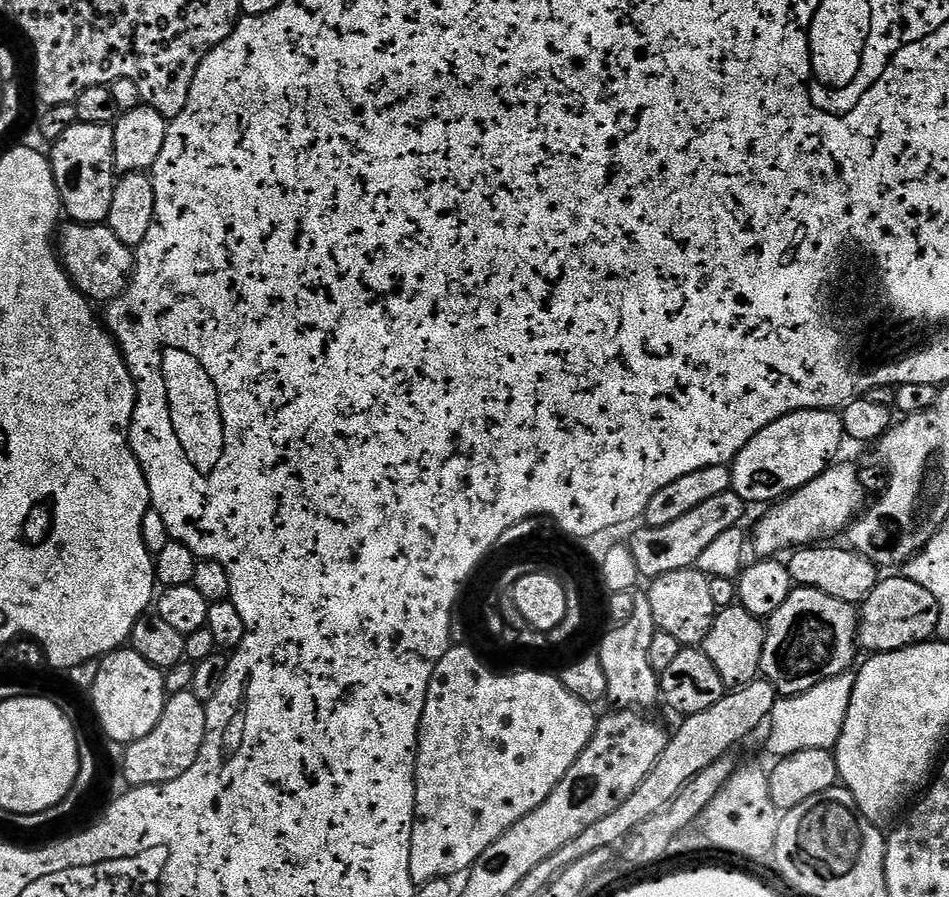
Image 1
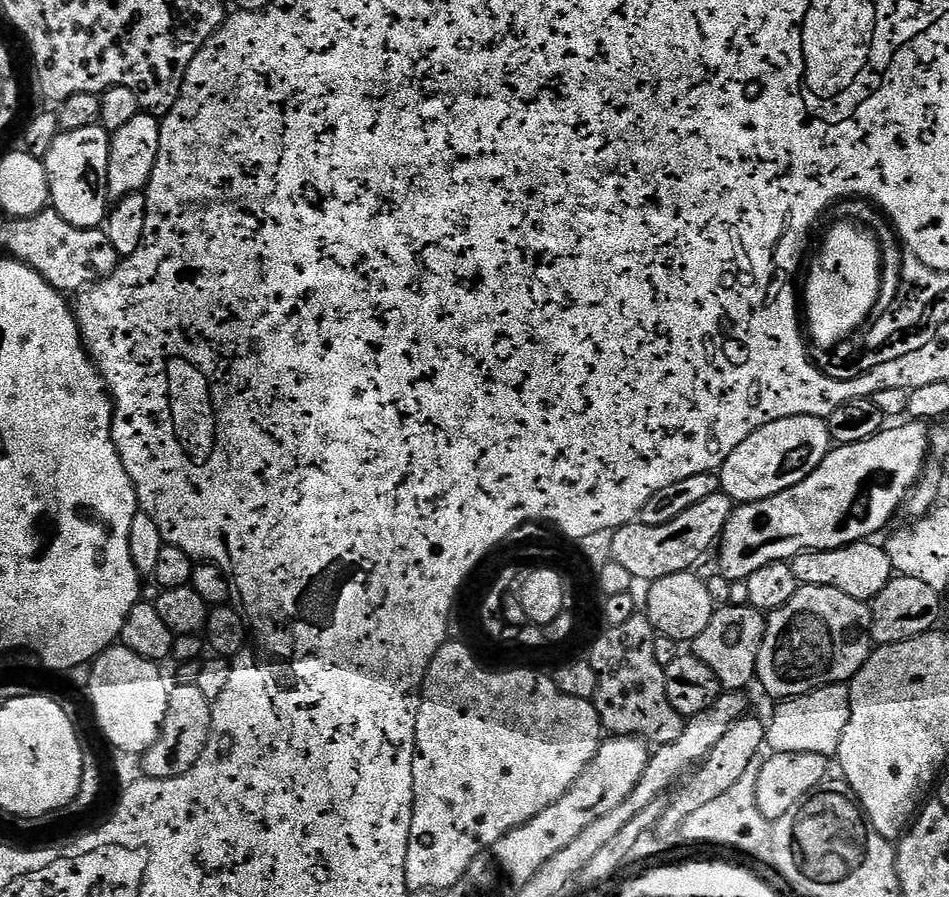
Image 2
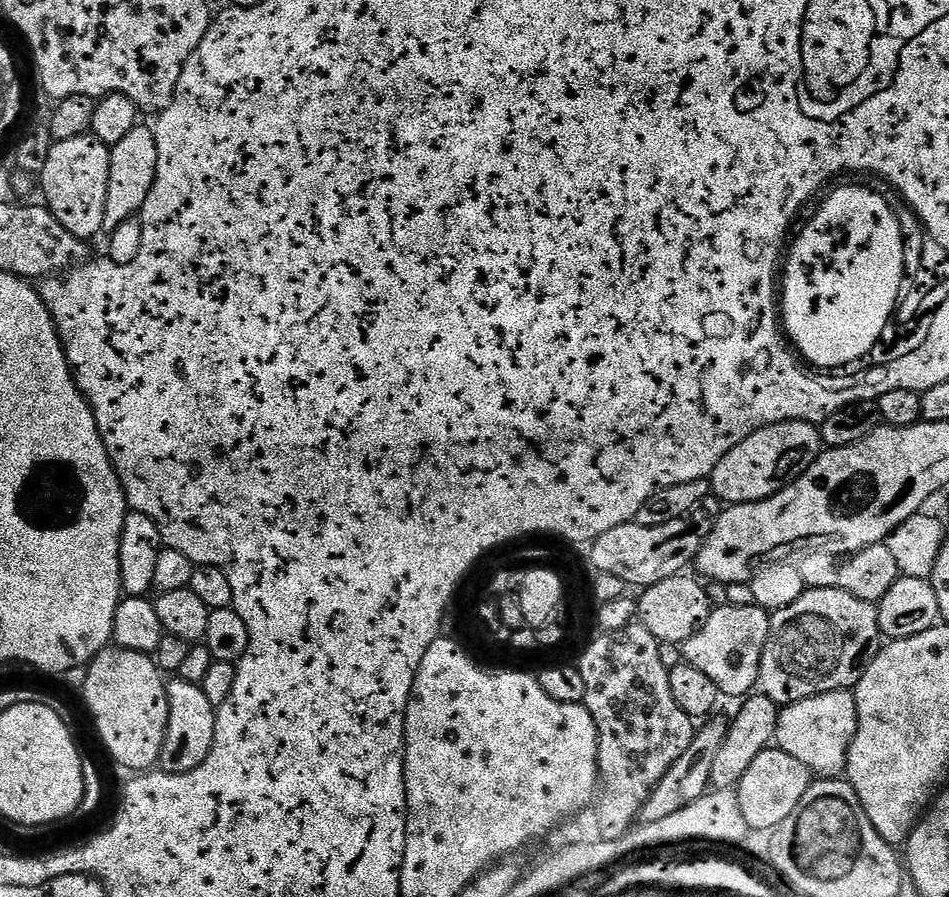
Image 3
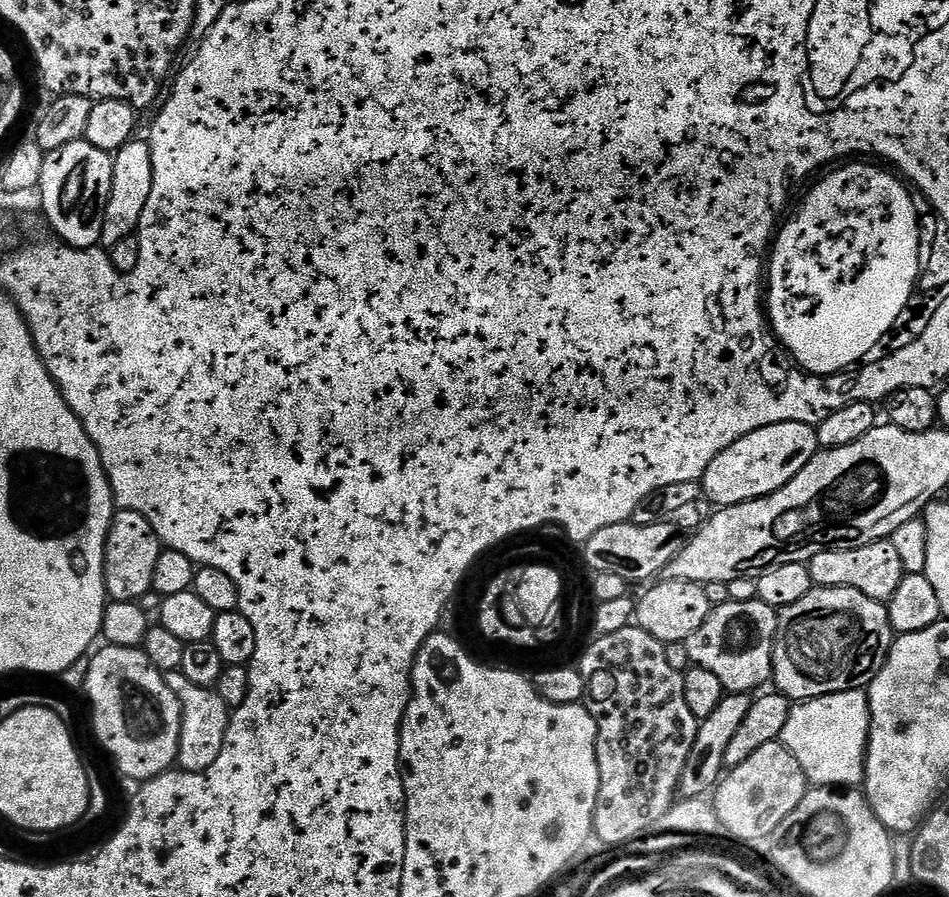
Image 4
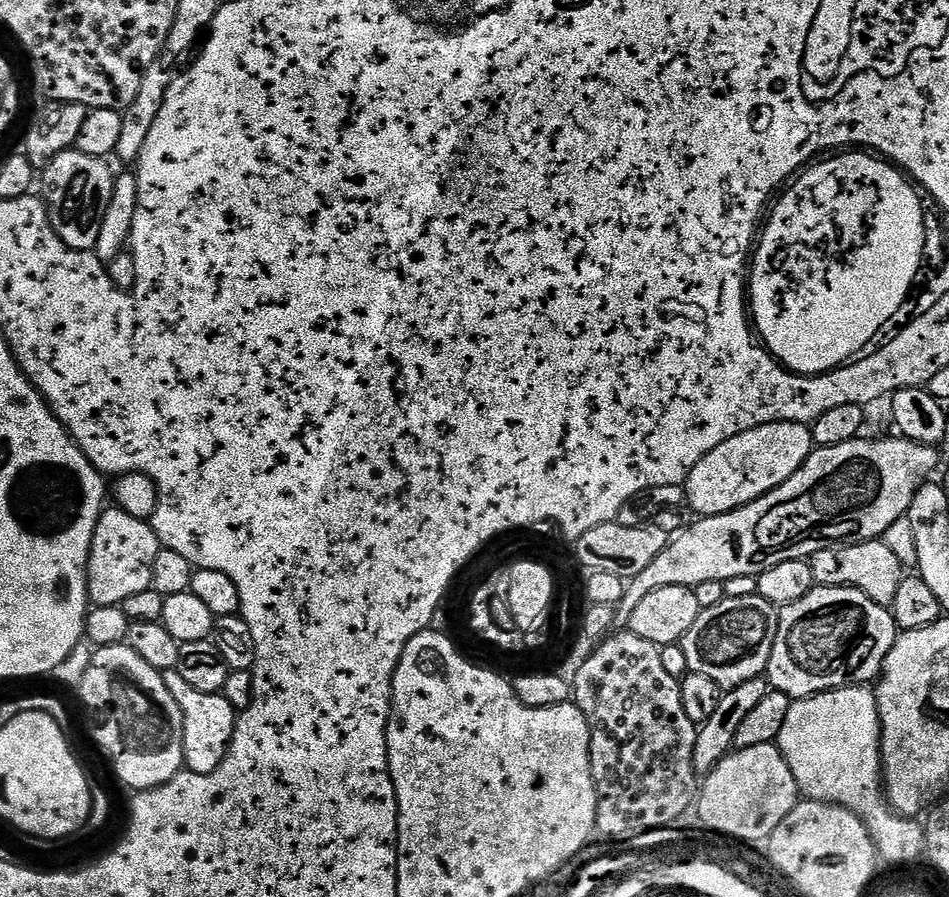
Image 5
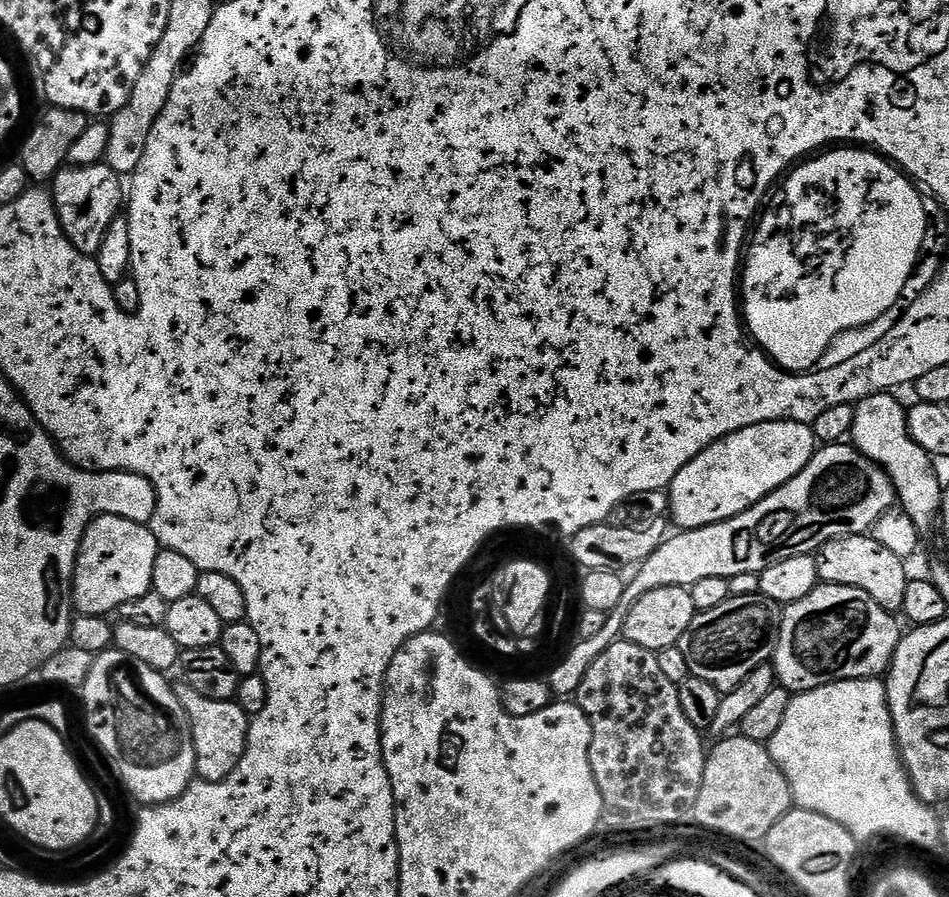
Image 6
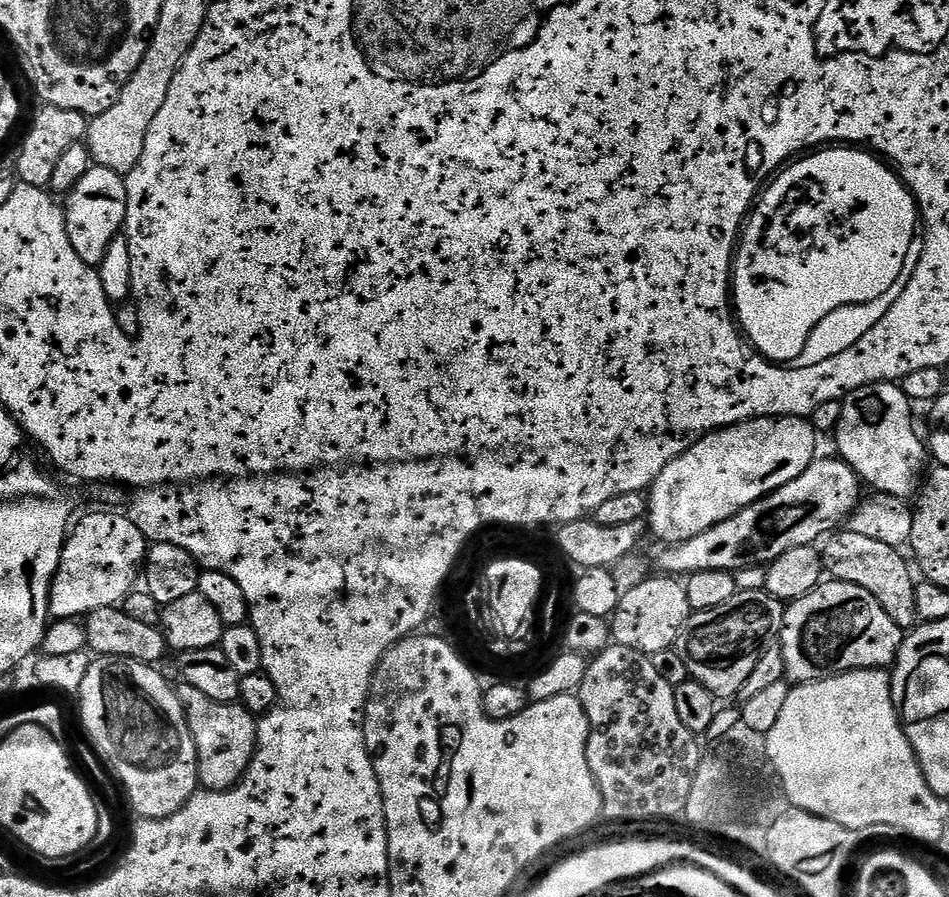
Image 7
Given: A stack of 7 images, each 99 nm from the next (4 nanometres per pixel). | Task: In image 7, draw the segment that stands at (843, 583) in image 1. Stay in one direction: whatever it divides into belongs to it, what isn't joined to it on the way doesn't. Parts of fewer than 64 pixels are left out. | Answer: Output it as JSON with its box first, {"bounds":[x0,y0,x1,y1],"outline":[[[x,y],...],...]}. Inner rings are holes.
{"bounds":[822,530,918,630],"outline":[[[847,530],[837,531],[822,548],[824,567],[831,579],[862,586],[866,594],[874,594],[874,598],[878,598],[878,606],[882,606],[882,610],[886,610],[886,614],[894,618],[898,627],[911,630],[918,624],[914,606],[917,581],[912,580],[914,568],[911,563],[908,565],[904,561],[904,554],[899,548],[886,546],[886,542],[878,542],[875,538],[866,538],[863,534]]]}

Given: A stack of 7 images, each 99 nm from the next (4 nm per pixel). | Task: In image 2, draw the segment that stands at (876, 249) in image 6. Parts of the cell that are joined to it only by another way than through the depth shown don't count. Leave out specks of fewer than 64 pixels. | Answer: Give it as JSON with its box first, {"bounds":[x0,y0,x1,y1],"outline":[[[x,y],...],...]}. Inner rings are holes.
{"bounds":[802,228,880,344],"outline":[[[836,228],[836,232],[832,232],[832,236],[828,236],[828,244],[824,244],[823,250],[815,250],[813,257],[812,265],[810,265],[810,260],[806,268],[808,281],[805,284],[803,281],[802,284],[802,311],[812,312],[812,332],[816,332],[816,340],[820,340],[820,344],[832,344],[832,340],[840,340],[840,336],[844,336],[844,332],[848,332],[848,328],[860,324],[860,316],[864,316],[864,312],[868,312],[868,304],[872,304],[872,296],[876,296],[876,271],[880,268],[880,256],[876,256],[876,244],[872,244],[872,236],[864,236],[864,232],[856,232],[856,228]]]}

